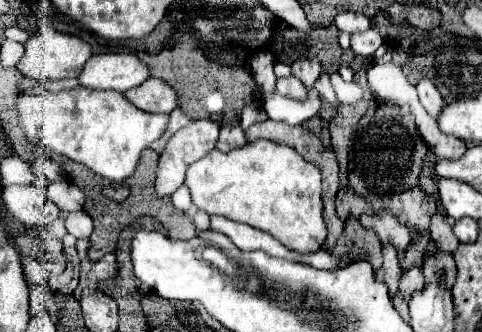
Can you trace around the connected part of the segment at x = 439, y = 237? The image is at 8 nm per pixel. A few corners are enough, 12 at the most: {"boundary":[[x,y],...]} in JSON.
{"boundary":[[434,214],[430,236],[436,250],[452,254],[460,244],[446,216]]}

